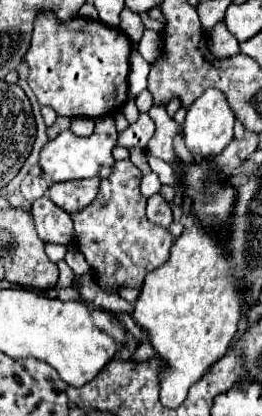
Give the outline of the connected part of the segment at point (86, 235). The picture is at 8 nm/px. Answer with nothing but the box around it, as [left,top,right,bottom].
[71,160,173,292]

